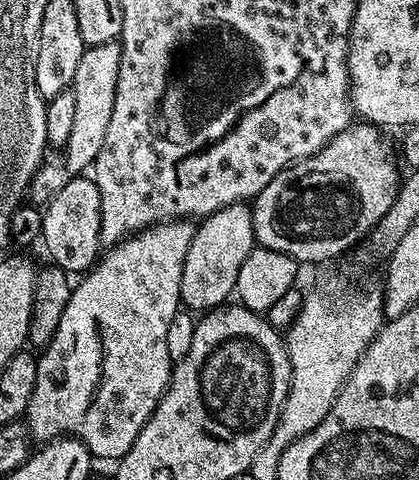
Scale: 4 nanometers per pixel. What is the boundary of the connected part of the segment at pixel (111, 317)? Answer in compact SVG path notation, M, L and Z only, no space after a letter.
M165 220L155 226L147 226L140 233L133 234L131 238L111 247L72 287L70 304L74 308L70 308L70 318L76 306L88 316L96 314L106 344L104 390L100 390L96 406L92 408L92 412L88 412L80 428L84 434L86 448L97 459L118 460L123 454L130 452L138 432L142 432L146 420L160 403L168 381L172 378L174 363L170 360L170 351L166 348L166 331L170 320L174 320L182 306L179 286L182 284L182 270L186 254L190 250L193 229L193 223L188 220Z

